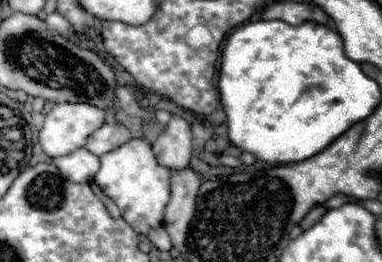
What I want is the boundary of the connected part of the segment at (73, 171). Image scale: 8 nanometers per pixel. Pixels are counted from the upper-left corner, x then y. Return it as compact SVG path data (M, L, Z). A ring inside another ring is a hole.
M80 148L72 152L72 156L62 156L52 162L60 168L62 176L72 182L90 182L90 178L94 178L94 174L100 170L100 158L86 148Z

